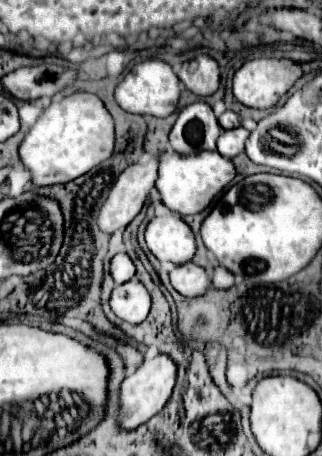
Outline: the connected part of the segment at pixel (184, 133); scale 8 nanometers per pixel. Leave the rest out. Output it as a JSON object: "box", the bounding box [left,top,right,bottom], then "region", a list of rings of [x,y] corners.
{"box":[170,102,222,156],"region":[[[194,102],[180,112],[170,132],[170,144],[176,152],[184,156],[202,150],[214,152],[220,132],[222,128],[212,108],[206,102]]]}

